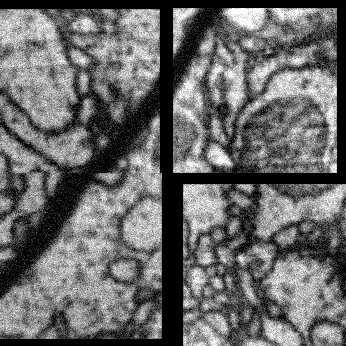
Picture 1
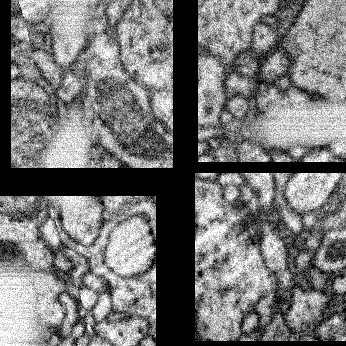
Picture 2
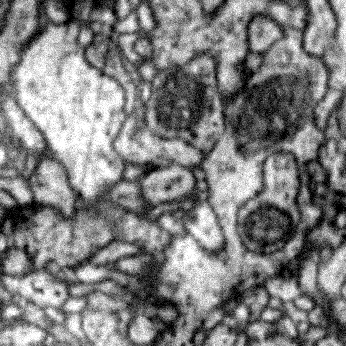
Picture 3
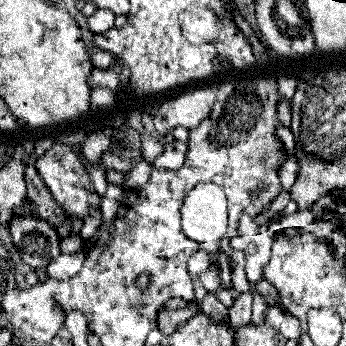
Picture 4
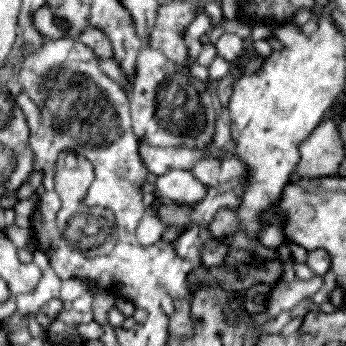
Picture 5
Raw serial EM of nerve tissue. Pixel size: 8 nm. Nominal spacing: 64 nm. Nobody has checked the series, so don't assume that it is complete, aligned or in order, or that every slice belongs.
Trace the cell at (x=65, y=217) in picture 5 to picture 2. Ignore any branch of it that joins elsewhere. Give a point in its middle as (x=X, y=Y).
(x=82, y=212)

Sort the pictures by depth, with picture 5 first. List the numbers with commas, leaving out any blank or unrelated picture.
5, 3, 2, 4, 1

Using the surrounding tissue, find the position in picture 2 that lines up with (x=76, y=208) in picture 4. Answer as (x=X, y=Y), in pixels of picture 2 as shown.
(x=302, y=215)

